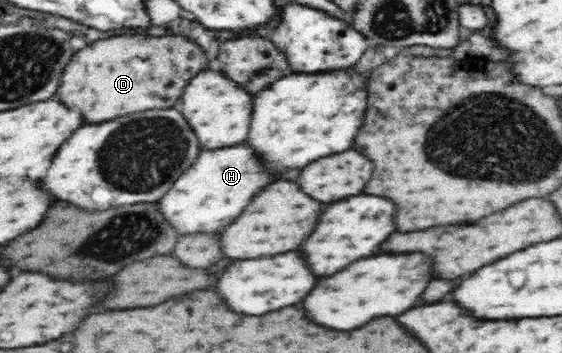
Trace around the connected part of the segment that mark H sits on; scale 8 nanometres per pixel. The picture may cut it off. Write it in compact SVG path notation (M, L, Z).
M246 146L202 150L190 170L180 174L166 196L156 202L156 208L178 234L216 232L242 212L246 200L250 200L258 188L264 188L270 182L274 180L270 180L270 176L262 176L262 168L254 164L254 156L250 156L250 148Z

